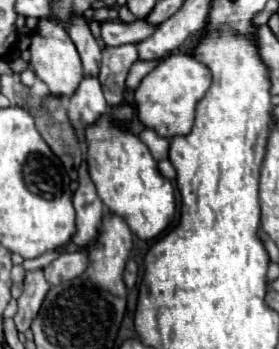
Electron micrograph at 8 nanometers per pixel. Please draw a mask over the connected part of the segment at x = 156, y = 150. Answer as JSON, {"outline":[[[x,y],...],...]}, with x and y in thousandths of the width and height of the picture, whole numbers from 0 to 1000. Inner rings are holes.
{"outline":[[[516,370],[502,387],[502,404],[516,404],[516,415],[530,415],[545,450],[559,461],[581,461],[581,456],[602,456],[602,427],[609,427],[609,404],[602,398],[581,398],[566,393],[545,370]]]}

